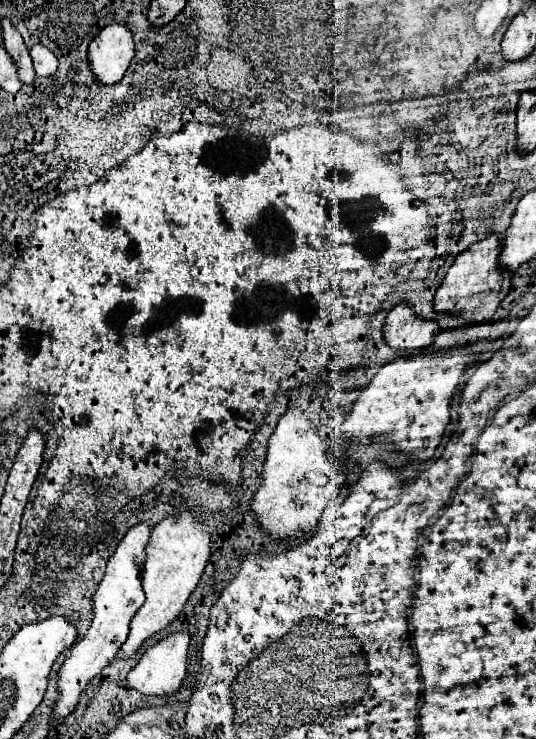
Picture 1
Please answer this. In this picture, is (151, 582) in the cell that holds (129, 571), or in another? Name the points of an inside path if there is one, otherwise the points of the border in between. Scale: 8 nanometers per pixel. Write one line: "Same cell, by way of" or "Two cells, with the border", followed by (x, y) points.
Two cells, with the border (129, 632), (132, 618), (145, 602), (145, 592), (141, 587), (141, 573), (142, 566), (146, 561), (145, 547), (152, 533), (153, 525)

